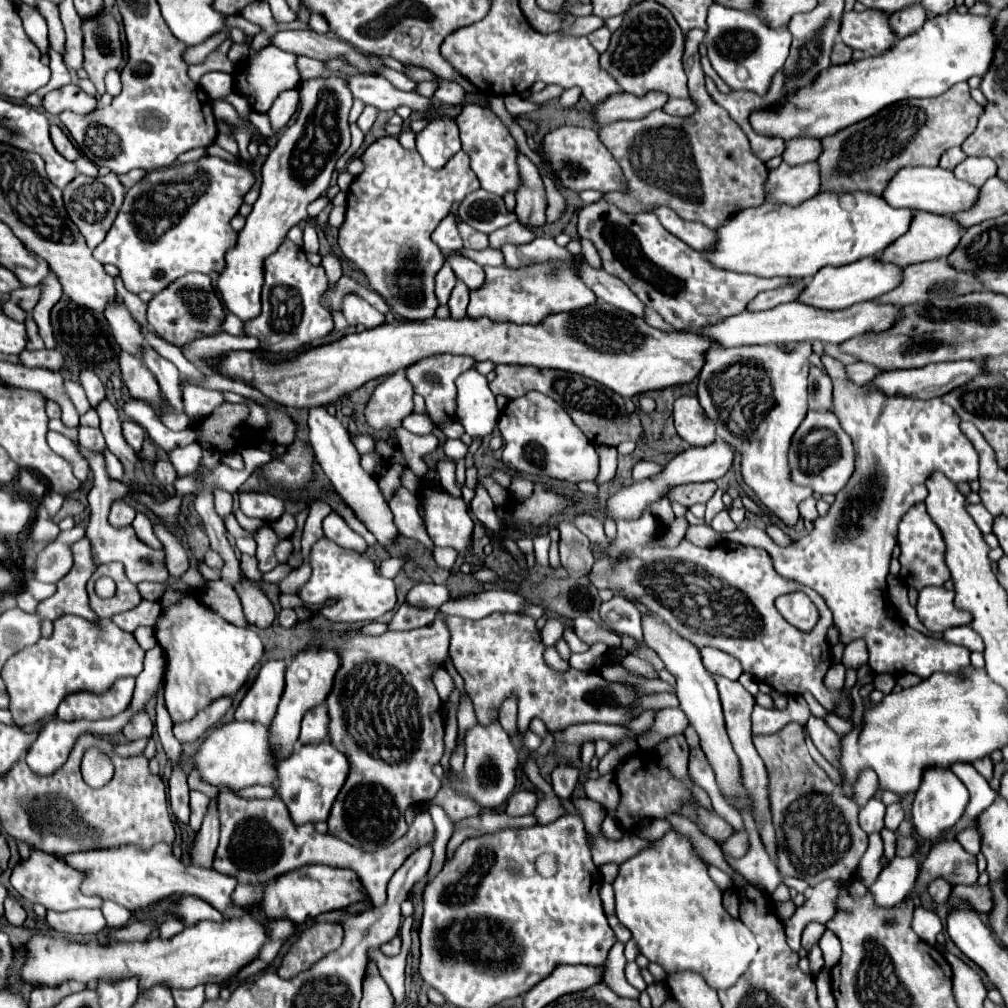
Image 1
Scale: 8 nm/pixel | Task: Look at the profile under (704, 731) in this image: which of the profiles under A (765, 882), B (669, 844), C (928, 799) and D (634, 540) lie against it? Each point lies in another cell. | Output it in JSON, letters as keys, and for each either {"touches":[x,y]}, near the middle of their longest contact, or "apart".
{"A":{"touches":[747,811]},"B":"apart","C":"apart","D":{"touches":[678,633]}}

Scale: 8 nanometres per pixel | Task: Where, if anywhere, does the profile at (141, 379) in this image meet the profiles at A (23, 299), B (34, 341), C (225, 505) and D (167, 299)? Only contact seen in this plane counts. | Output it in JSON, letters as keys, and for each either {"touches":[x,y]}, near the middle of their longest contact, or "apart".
{"A":"apart","B":"apart","C":"apart","D":"apart"}

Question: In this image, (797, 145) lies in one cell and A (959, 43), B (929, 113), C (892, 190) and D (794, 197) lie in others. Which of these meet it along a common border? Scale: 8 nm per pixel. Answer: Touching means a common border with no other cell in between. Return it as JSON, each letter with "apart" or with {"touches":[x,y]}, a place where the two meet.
{"A":{"touches":[804,137]},"B":{"touches":[820,151]},"C":"apart","D":{"touches":[798,164]}}

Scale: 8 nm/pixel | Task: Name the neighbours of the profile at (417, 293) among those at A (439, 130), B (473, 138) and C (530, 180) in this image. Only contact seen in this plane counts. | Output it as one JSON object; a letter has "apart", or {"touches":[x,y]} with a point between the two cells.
{"A":{"touches":[432,167]},"B":{"touches":[471,167]},"C":"apart"}

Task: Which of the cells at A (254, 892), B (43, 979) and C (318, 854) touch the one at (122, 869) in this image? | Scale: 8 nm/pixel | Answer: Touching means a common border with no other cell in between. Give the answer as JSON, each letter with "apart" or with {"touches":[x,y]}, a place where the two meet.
{"A":{"touches":[232,899]},"B":{"touches":[238,918]},"C":{"touches":[226,874]}}

